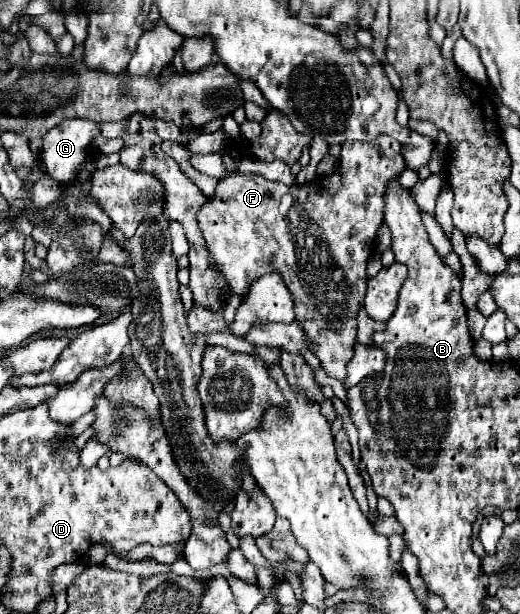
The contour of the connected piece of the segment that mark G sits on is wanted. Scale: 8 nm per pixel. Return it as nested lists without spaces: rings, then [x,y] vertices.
[[[64,119],[44,135],[40,163],[58,183],[74,181],[80,165],[90,159],[90,143],[100,133],[98,123],[90,119]]]

